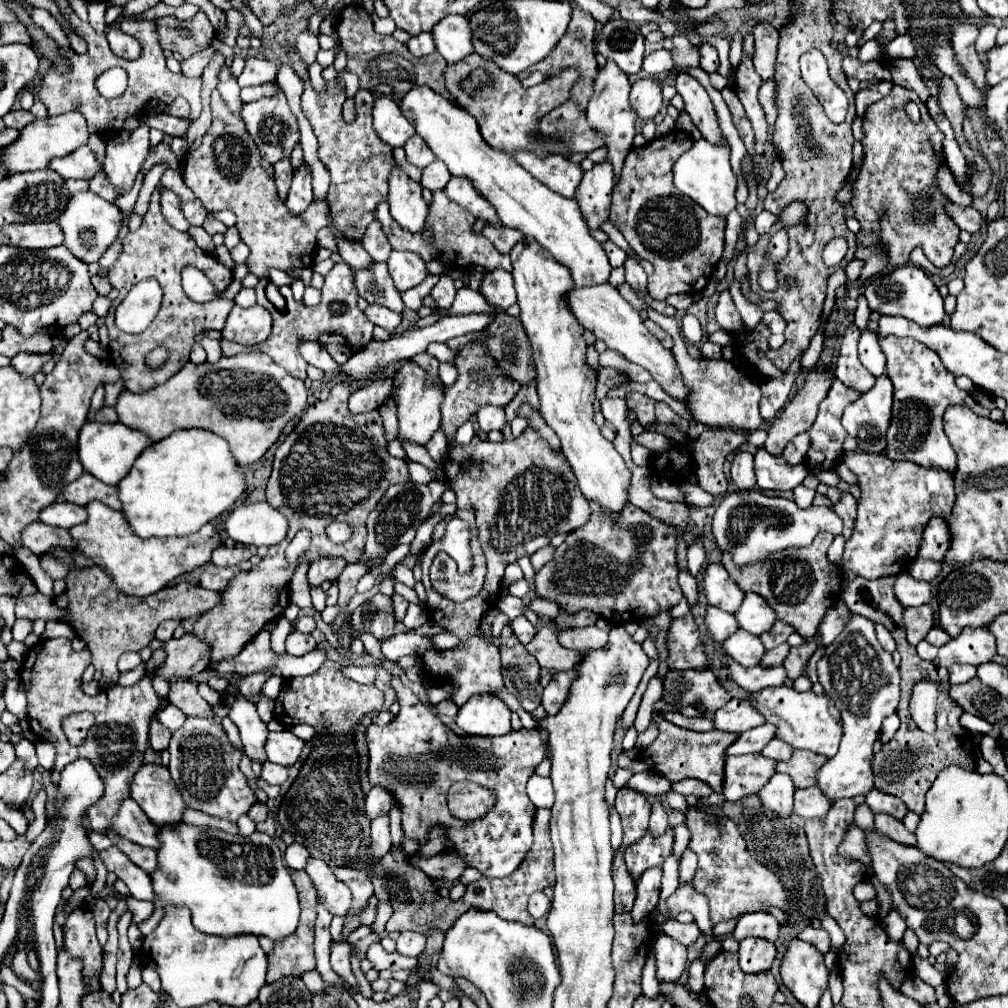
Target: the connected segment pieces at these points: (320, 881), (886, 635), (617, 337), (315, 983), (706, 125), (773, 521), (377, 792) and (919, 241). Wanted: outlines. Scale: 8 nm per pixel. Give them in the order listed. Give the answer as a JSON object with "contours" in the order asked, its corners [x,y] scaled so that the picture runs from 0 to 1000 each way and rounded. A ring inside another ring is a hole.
{"contours":[[[[310,852],[304,860],[304,866],[310,870],[313,882],[315,882],[315,892],[319,898],[329,906],[341,910],[347,900],[349,900],[349,886],[347,882],[331,870],[329,860],[323,854]]],[[[869,618],[869,632],[871,632],[871,636],[877,640],[877,644],[881,644],[883,648],[889,646],[887,632],[885,632],[885,628],[883,628],[875,618]]],[[[597,281],[597,283],[587,283],[587,285],[571,285],[563,293],[563,303],[567,311],[571,311],[571,316],[579,322],[579,326],[585,326],[591,332],[591,336],[597,336],[605,346],[613,348],[623,358],[637,362],[663,392],[681,400],[683,384],[677,376],[677,370],[673,366],[673,360],[667,348],[655,342],[655,338],[641,326],[635,311],[607,283]]],[[[315,963],[302,965],[300,973],[302,973],[302,977],[304,977],[312,987],[323,987],[323,979],[321,979],[321,973],[319,973],[319,969],[317,969]]],[[[675,72],[671,78],[671,88],[681,102],[681,106],[679,106],[681,112],[685,114],[687,122],[692,126],[696,136],[700,140],[704,140],[706,144],[718,144],[720,136],[714,128],[712,114],[710,114],[708,104],[704,100],[702,92],[698,90],[698,86],[688,76]]],[[[750,485],[722,489],[710,503],[706,517],[706,529],[710,533],[714,549],[726,547],[730,561],[742,561],[742,557],[754,557],[762,549],[804,541],[812,527],[821,527],[827,533],[835,529],[835,515],[823,503],[794,505],[788,497],[776,493],[762,493]]],[[[369,781],[367,787],[363,789],[363,795],[361,795],[361,807],[369,814],[375,809],[385,807],[389,803],[389,799],[391,799],[389,787],[385,787],[385,785],[377,783],[377,781]]],[[[887,84],[885,90],[863,104],[857,114],[857,162],[843,199],[847,215],[855,223],[851,245],[863,245],[875,239],[887,265],[899,263],[909,245],[915,245],[927,265],[938,265],[944,257],[946,243],[950,241],[952,227],[937,209],[938,193],[927,184],[933,162],[937,160],[935,136],[937,134],[931,130],[911,94],[893,84]],[[901,100],[907,100],[913,106],[913,122],[901,118],[897,110]]]]}

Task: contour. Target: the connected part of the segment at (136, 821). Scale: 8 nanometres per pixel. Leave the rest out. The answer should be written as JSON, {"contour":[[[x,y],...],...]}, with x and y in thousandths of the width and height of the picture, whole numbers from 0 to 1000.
{"contour":[[[125,793],[119,797],[119,803],[115,807],[115,814],[111,816],[111,822],[119,830],[123,830],[135,838],[149,840],[149,842],[159,840],[159,834],[157,834],[159,820],[155,820],[151,814],[147,814],[143,805],[131,793]]]}

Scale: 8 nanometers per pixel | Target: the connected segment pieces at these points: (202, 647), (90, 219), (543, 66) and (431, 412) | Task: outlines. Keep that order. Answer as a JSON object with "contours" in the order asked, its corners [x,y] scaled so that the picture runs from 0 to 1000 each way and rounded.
{"contours":[[[[192,630],[169,634],[163,644],[167,648],[167,654],[155,666],[155,670],[161,674],[171,674],[171,672],[188,674],[198,666],[202,666],[208,658],[208,640]]],[[[79,189],[71,193],[71,199],[67,201],[67,207],[58,217],[62,229],[63,229],[63,243],[75,251],[75,255],[83,261],[95,261],[105,247],[117,237],[119,225],[121,225],[121,211],[113,201],[103,199],[91,189]]],[[[571,7],[569,13],[567,13],[567,21],[565,21],[563,31],[560,33],[560,37],[552,43],[552,47],[548,49],[548,53],[546,53],[540,61],[532,63],[532,64],[526,68],[526,70],[538,70],[538,72],[542,72],[544,76],[548,76],[548,74],[556,72],[560,66],[571,66],[571,68],[577,72],[577,76],[575,76],[575,80],[569,84],[565,98],[571,100],[577,108],[581,108],[581,104],[583,104],[583,100],[585,100],[585,96],[587,96],[587,76],[591,76],[591,70],[593,70],[593,63],[591,63],[589,47],[587,47],[587,41],[589,41],[589,25],[591,25],[589,17],[587,17],[585,13],[581,13],[581,11],[577,11],[577,9]]],[[[401,358],[391,374],[389,396],[395,404],[395,436],[423,441],[437,424],[437,402],[440,396],[440,382],[429,380],[425,370],[411,358]]]]}

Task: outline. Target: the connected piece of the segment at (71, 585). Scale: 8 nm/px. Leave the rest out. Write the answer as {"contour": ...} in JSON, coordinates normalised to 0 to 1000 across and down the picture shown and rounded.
{"contour":[[[87,563],[79,566],[71,566],[65,574],[65,590],[67,590],[67,602],[62,606],[56,602],[54,596],[48,592],[36,588],[32,592],[18,592],[16,594],[16,612],[28,612],[28,614],[42,614],[42,616],[67,616],[79,634],[85,636],[87,646],[91,648],[91,660],[101,666],[101,680],[113,680],[117,676],[115,672],[115,658],[117,652],[125,646],[141,646],[147,642],[147,638],[153,634],[155,622],[165,614],[188,614],[204,608],[214,598],[218,598],[216,586],[206,586],[202,582],[192,580],[173,580],[163,582],[157,588],[151,588],[147,592],[133,592],[123,590],[107,568],[99,563]]]}

